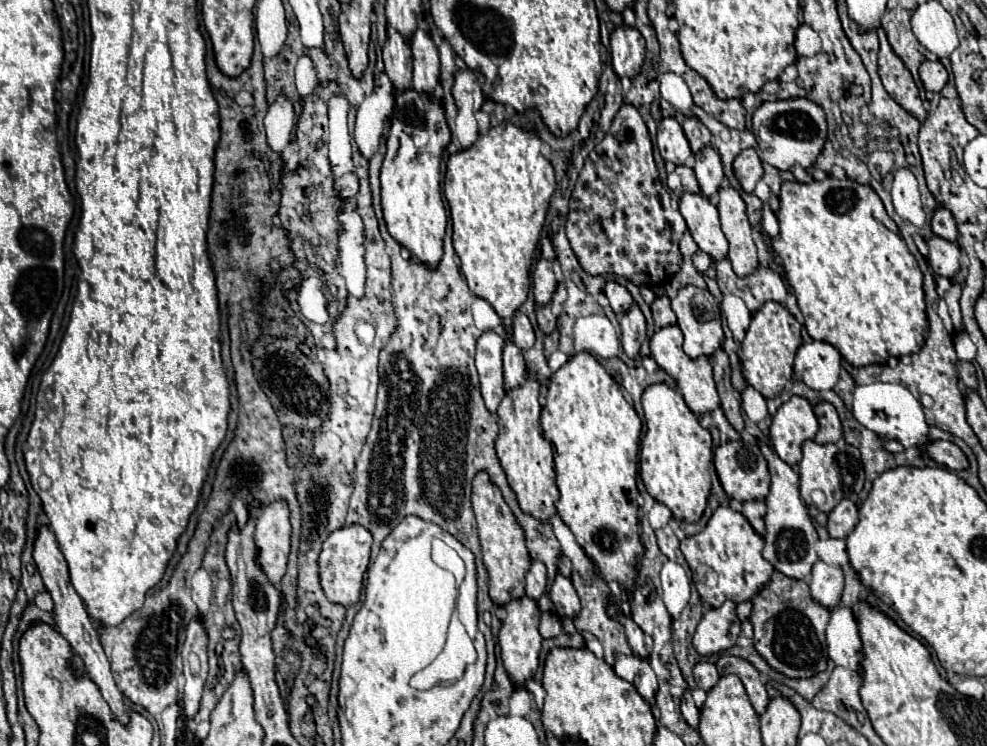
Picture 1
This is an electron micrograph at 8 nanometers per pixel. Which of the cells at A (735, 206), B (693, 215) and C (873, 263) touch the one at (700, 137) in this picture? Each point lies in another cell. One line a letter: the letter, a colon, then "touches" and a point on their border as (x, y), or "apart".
A: apart
B: apart
C: apart

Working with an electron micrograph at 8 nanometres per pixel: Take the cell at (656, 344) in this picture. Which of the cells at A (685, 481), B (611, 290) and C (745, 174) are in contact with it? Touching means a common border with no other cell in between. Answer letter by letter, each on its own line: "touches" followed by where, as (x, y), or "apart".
A: touches (685, 402)
B: apart
C: apart

